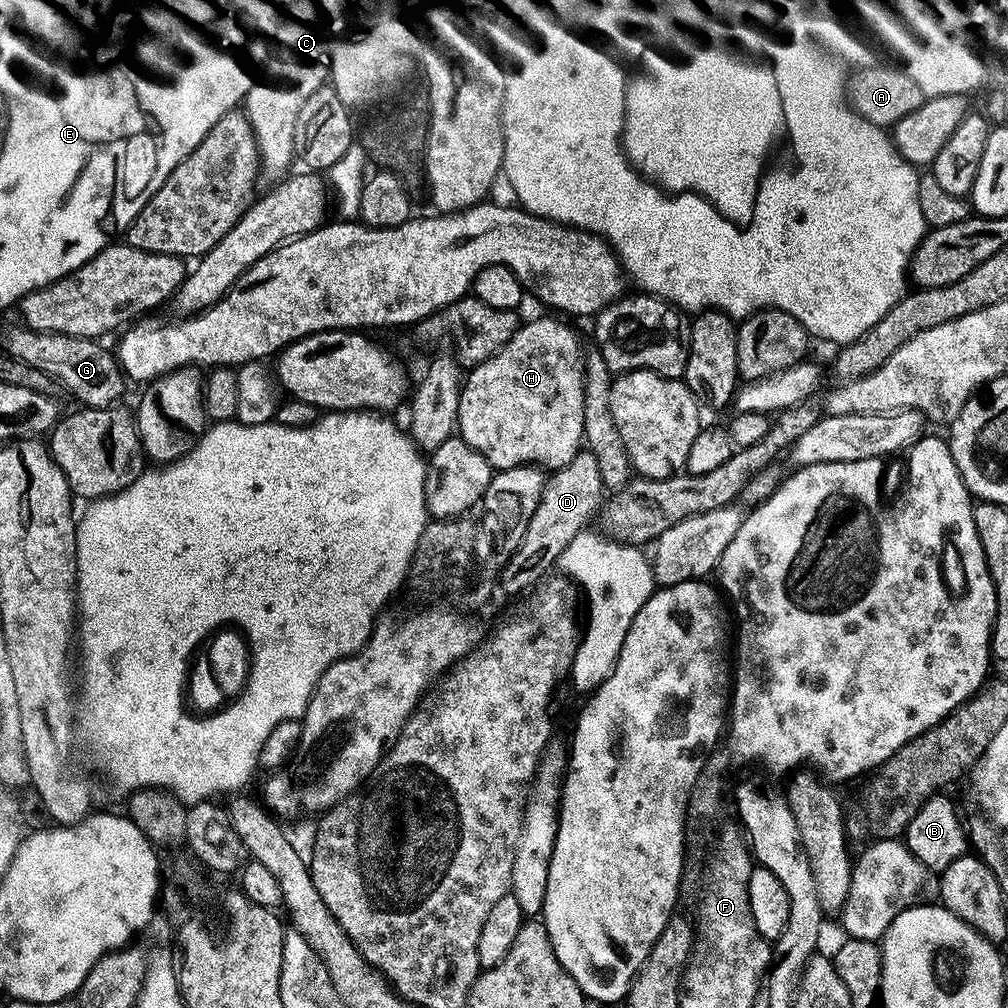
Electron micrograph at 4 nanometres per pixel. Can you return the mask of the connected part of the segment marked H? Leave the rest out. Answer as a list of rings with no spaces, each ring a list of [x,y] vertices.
[[[555,315],[540,316],[537,320],[521,323],[514,338],[486,362],[476,365],[463,377],[458,402],[456,426],[460,439],[478,450],[492,463],[493,469],[517,468],[523,464],[545,470],[565,468],[582,450],[584,419],[585,345],[580,345],[576,332]]]

